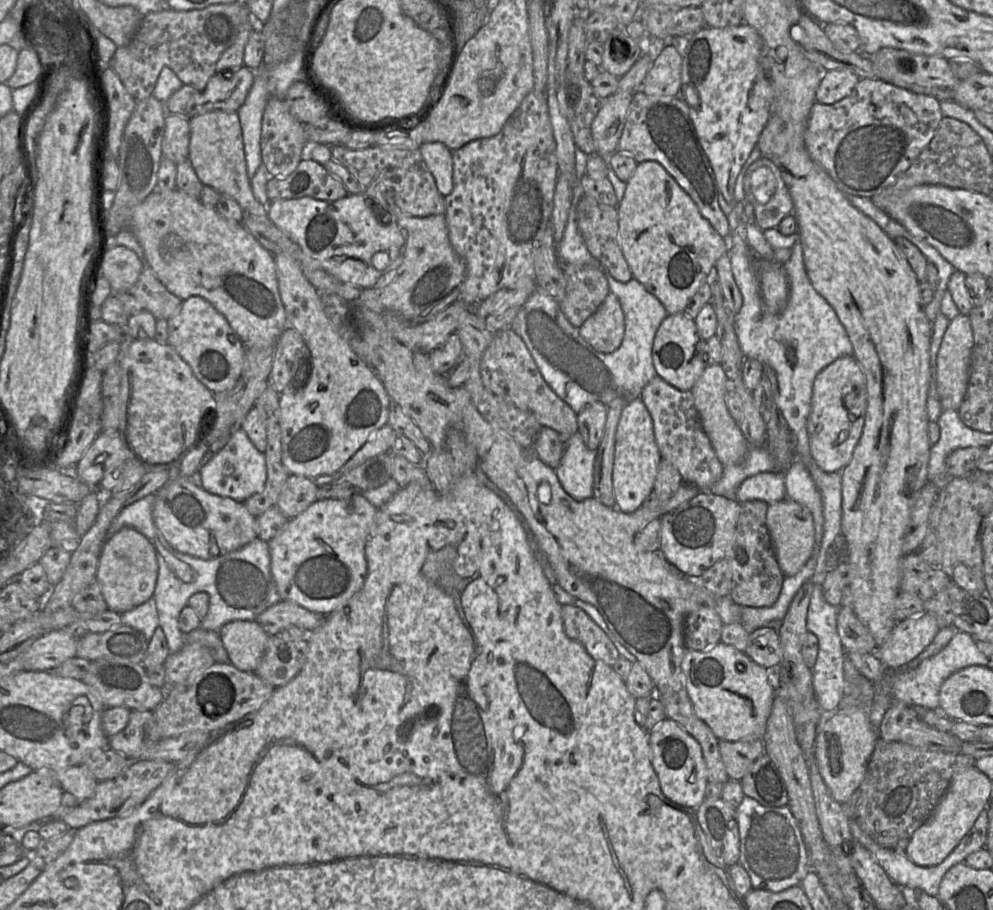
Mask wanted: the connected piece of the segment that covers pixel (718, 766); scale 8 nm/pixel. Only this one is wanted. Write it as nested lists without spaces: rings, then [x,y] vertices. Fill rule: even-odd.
[[[684,678],[684,688],[681,690],[671,694],[671,695],[662,695],[658,696],[660,701],[664,705],[665,713],[666,713],[666,718],[673,719],[676,721],[684,730],[686,730],[691,736],[693,736],[698,743],[701,746],[702,749],[702,755],[706,764],[707,768],[707,780],[708,782],[717,782],[717,783],[722,783],[724,784],[728,780],[728,776],[724,767],[724,764],[722,762],[722,758],[719,752],[719,740],[718,738],[714,735],[713,731],[710,729],[710,727],[701,719],[699,719],[693,710],[693,705],[689,699],[689,696],[686,691],[686,686],[685,686],[685,678]]]

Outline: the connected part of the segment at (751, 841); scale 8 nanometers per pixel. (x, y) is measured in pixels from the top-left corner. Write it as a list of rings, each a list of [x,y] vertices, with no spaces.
[[[744,796],[736,808],[740,851],[738,862],[749,875],[752,889],[781,892],[800,885],[809,870],[809,858],[800,829],[788,805],[767,807]]]

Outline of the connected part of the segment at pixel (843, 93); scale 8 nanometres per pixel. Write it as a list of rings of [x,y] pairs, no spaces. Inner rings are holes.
[[[848,69],[829,70],[816,91],[816,102],[831,105],[848,96],[859,81],[859,76]]]

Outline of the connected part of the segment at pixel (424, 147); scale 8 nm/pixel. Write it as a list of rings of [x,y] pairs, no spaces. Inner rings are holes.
[[[424,142],[418,150],[435,179],[438,191],[445,197],[453,189],[452,151],[441,142]]]

